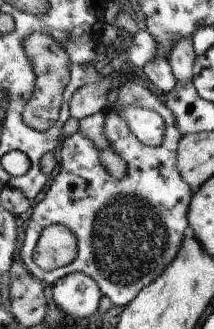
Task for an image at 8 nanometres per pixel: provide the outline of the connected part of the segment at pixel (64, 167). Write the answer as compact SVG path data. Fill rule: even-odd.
M147 89L147 108L158 112L164 118L166 124L164 143L161 143L157 148L142 144L131 131L129 123L123 120L122 116L111 111L113 108L104 109L105 131L108 141L112 143L114 150L121 154L128 164L127 174L121 180L114 179L101 166L98 150L80 131L63 141L59 175L55 177L53 185L49 187L45 199L35 205L33 215L29 217L26 223L25 238L21 245L21 259L27 265L30 273L37 276L39 280L53 285L71 273L82 272L89 275L89 278L92 278L98 284L102 295L107 296L114 306L125 308L137 297L139 291L161 277L172 263L180 249L183 237L189 231L187 213L190 209L193 193L189 185L181 178L176 167L178 144L182 139L182 134L176 129L174 113L157 95L149 93L149 89ZM52 224L60 224L71 229L71 232L77 238L79 253L70 265L47 272L35 264L32 255L43 229Z

